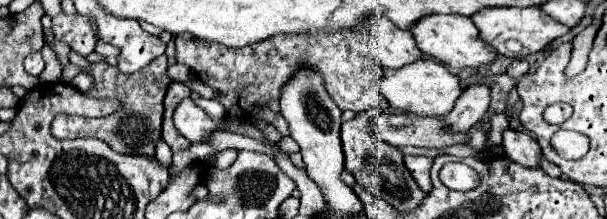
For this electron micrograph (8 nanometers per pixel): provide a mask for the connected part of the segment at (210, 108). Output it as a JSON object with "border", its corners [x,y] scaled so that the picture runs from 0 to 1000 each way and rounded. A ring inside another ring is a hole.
{"border":[[[326,447],[323,457],[329,484],[336,484],[336,511],[343,521],[343,530],[349,530],[353,548],[359,548],[359,539],[369,539],[372,530],[372,511],[369,511],[369,493],[366,493],[366,475],[359,466],[359,457],[343,457],[343,447]]]}

